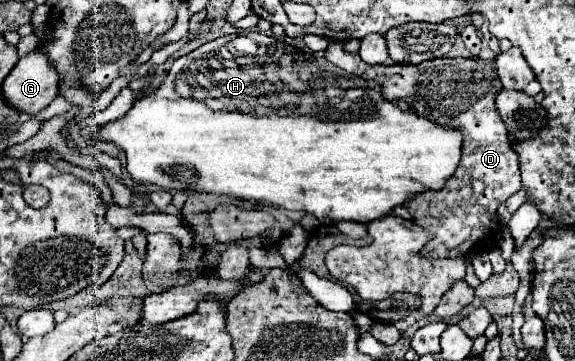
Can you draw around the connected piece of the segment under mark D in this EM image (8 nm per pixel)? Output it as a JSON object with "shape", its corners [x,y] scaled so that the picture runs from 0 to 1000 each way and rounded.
{"shape":[[[574,119],[567,163],[612,208],[657,224],[664,235],[664,263],[675,280],[696,269],[717,307],[762,346],[790,352],[807,368],[803,446],[772,524],[741,529],[706,562],[710,584],[720,596],[720,618],[755,645],[755,662],[737,684],[734,706],[741,717],[807,712],[842,673],[852,679],[870,651],[863,579],[908,512],[901,429],[890,424],[880,385],[883,357],[863,313],[859,274],[877,241],[870,235],[870,213],[863,213],[859,175],[824,158],[765,158],[730,180],[640,180],[623,147],[602,147],[595,119]]]}

